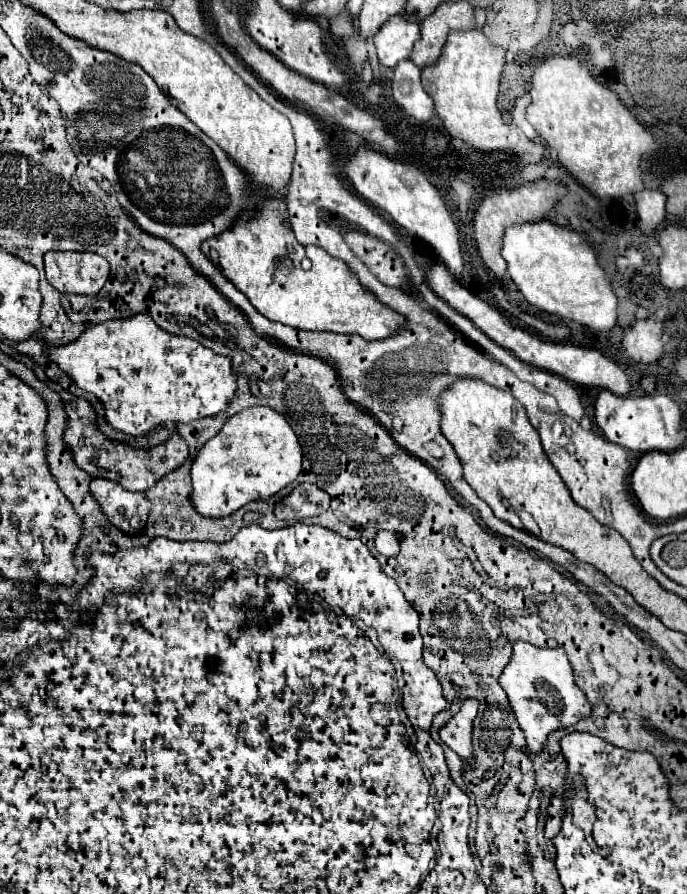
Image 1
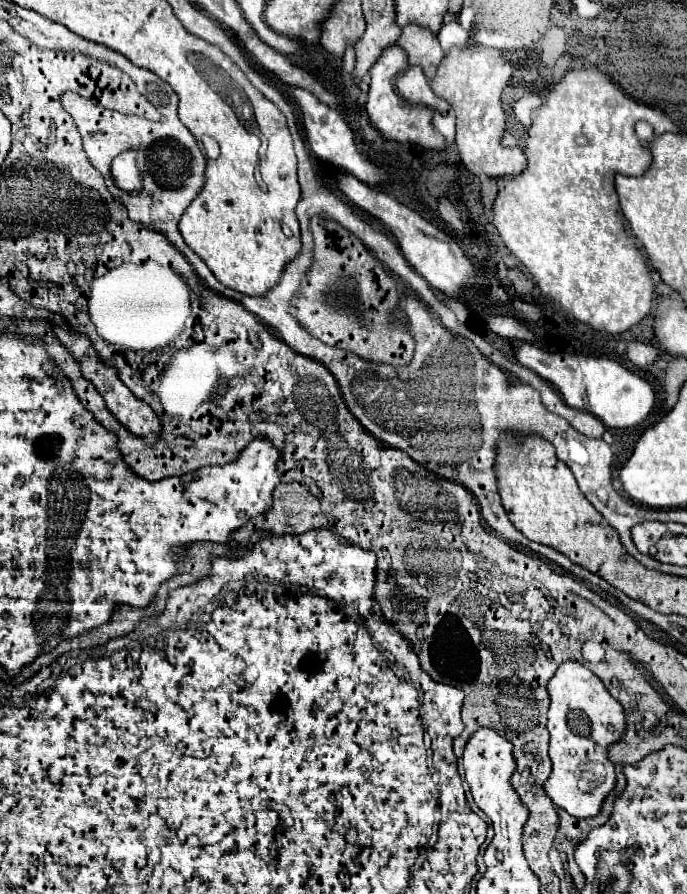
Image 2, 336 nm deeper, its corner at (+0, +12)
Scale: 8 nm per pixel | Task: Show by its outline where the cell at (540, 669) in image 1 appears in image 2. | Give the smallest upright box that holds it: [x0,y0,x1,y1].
[544,661,624,817]

